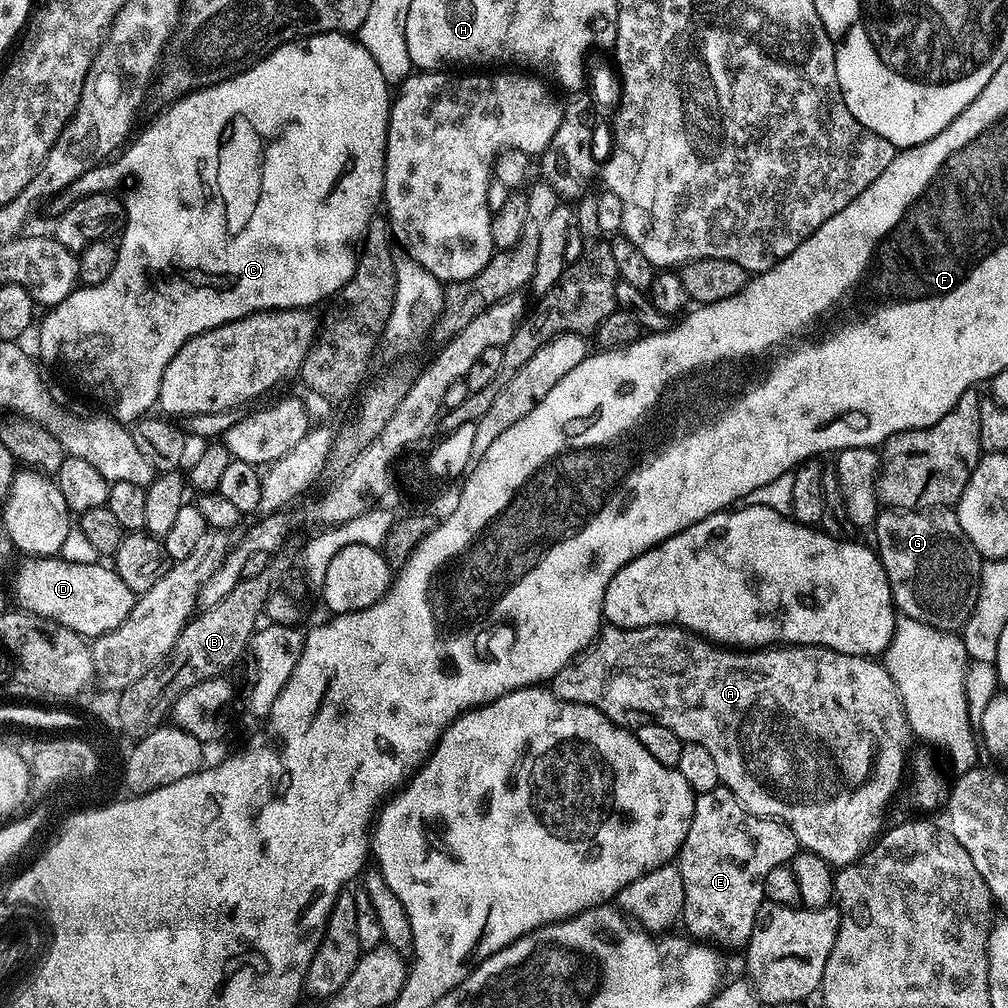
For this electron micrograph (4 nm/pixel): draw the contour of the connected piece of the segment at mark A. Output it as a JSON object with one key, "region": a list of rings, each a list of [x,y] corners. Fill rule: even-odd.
{"region":[[[651,624],[645,628],[613,628],[605,627],[588,647],[577,656],[550,681],[550,691],[559,700],[594,706],[602,714],[617,722],[623,721],[627,712],[641,712],[641,717],[651,718],[655,723],[674,730],[678,738],[689,744],[706,746],[710,750],[714,762],[718,766],[718,774],[722,777],[723,787],[729,788],[738,798],[738,802],[755,816],[771,816],[773,820],[782,820],[796,836],[796,843],[801,849],[818,854],[833,866],[855,864],[866,849],[881,835],[884,824],[884,807],[892,800],[892,795],[900,788],[900,779],[906,776],[906,760],[904,751],[910,741],[908,719],[900,701],[898,690],[884,669],[883,663],[866,656],[851,656],[835,652],[829,648],[801,644],[799,646],[769,646],[759,650],[733,650],[728,646],[717,646],[703,636],[698,636],[686,628],[674,624]]]}

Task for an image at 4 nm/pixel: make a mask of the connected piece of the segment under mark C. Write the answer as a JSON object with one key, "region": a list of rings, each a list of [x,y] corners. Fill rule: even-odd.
{"region":[[[315,32],[312,36],[292,40],[278,46],[257,64],[250,65],[245,72],[209,88],[200,88],[167,105],[161,111],[164,113],[111,161],[118,175],[128,176],[129,188],[129,192],[122,196],[127,215],[122,228],[124,248],[122,244],[122,254],[117,255],[114,270],[110,270],[102,282],[73,287],[65,300],[45,311],[48,313],[40,324],[39,359],[61,360],[94,395],[101,396],[112,407],[110,415],[113,420],[128,426],[157,407],[162,374],[170,358],[185,341],[231,320],[249,316],[251,312],[274,308],[311,309],[316,306],[312,304],[319,300],[327,296],[335,297],[346,282],[350,282],[356,269],[358,252],[355,247],[352,249],[352,243],[355,240],[357,243],[367,232],[368,223],[377,215],[384,198],[384,155],[388,145],[389,111],[390,86],[386,78],[382,78],[382,70],[378,70],[374,58],[370,58],[370,50],[366,50],[359,39],[343,32]]]}

